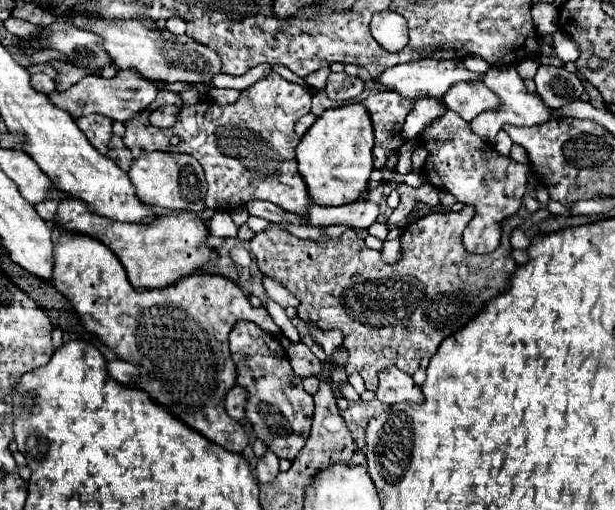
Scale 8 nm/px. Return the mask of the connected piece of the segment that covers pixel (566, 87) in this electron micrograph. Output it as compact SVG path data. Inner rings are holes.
M553 65L539 67L535 75L535 85L541 99L551 107L565 107L577 101L585 91L577 75L569 73L563 67L553 67Z

